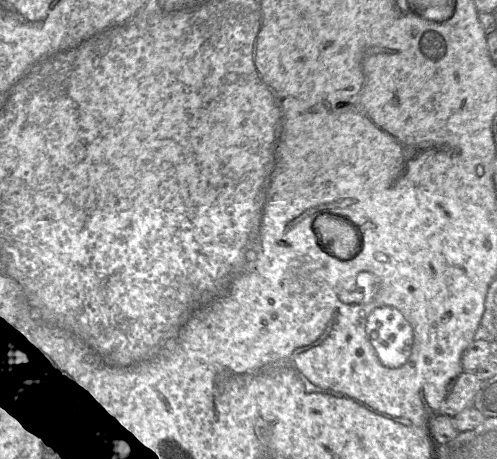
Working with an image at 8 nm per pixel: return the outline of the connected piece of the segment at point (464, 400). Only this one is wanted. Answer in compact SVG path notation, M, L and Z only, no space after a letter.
M463 370L452 380L439 413L454 416L463 409L473 406L481 381L475 372Z

